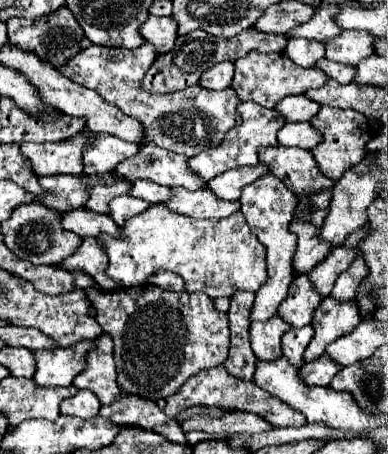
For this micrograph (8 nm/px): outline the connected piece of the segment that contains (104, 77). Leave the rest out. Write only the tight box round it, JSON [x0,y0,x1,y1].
[58,42,240,158]

